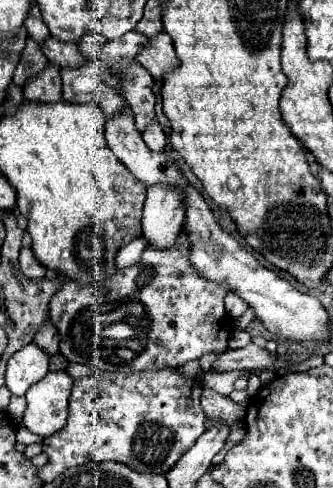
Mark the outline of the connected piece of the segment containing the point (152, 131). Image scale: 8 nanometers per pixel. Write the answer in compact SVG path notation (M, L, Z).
M152 121L152 123L142 131L142 137L144 137L146 145L148 145L152 151L164 151L164 147L166 147L166 137L164 137L162 127L160 127L156 121Z

